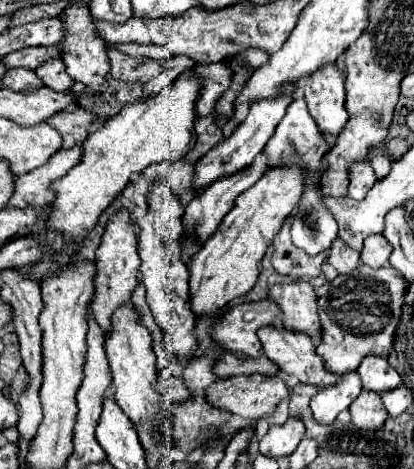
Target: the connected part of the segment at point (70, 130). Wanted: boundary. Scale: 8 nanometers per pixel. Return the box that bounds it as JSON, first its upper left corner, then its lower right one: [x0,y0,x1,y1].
[48,107,94,149]

